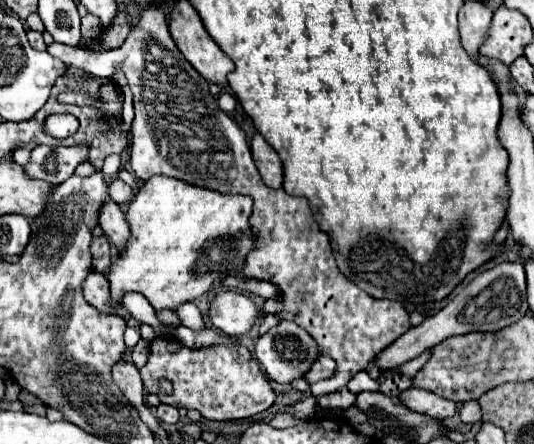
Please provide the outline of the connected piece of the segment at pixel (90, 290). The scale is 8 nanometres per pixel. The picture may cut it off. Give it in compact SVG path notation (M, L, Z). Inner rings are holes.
M91 271L85 281L83 281L83 295L85 301L93 307L97 307L99 311L107 311L107 313L117 313L123 319L129 319L129 311L121 309L121 307L111 307L109 305L109 281L103 273Z

